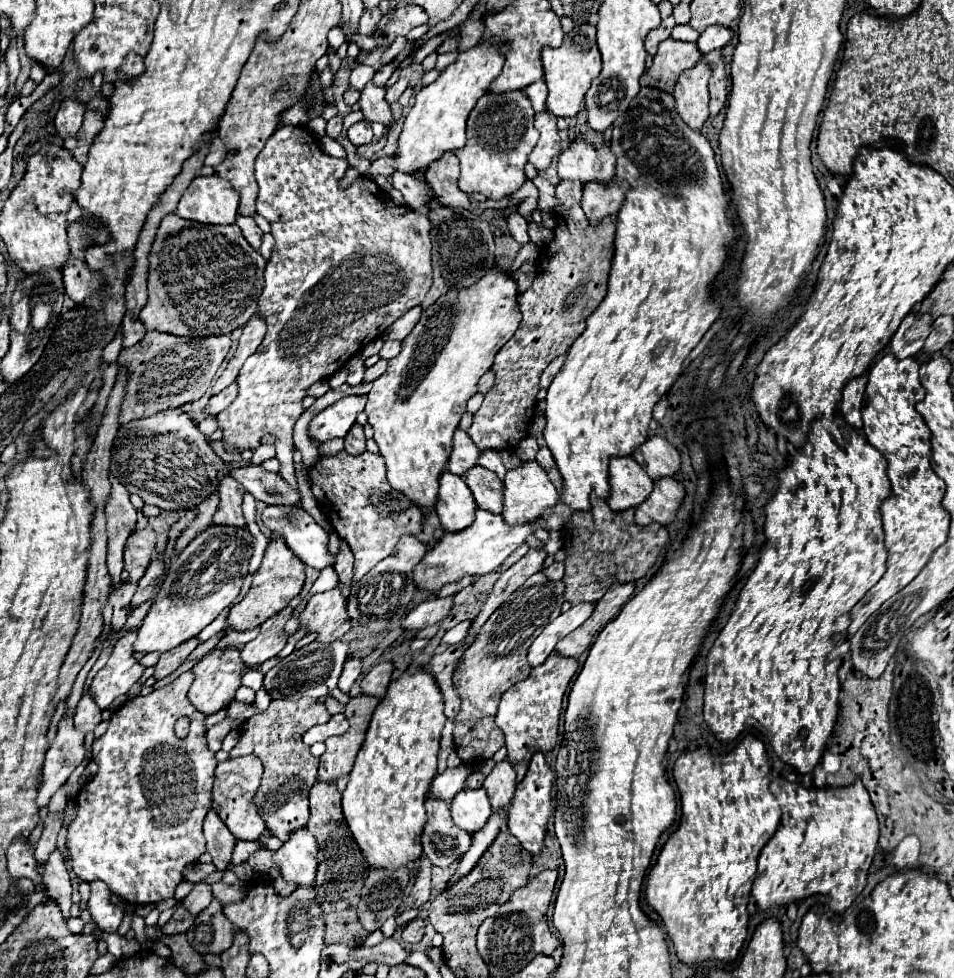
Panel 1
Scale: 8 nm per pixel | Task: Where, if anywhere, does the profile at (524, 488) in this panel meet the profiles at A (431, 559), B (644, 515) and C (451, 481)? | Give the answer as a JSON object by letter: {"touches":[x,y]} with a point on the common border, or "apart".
{"A":{"touches":[524,524]},"B":"apart","C":"apart"}

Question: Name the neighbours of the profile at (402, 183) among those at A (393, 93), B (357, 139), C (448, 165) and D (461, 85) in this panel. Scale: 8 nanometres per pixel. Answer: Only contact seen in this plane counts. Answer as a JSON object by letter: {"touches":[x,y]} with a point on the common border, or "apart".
{"A":"apart","B":"apart","C":{"touches":[431,187]},"D":{"touches":[404,173]}}

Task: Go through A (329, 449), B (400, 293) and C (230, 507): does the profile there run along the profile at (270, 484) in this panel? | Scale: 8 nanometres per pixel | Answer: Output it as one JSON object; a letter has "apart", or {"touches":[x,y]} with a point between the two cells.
{"A":"apart","B":{"touches":[287,481]},"C":{"touches":[237,481]}}

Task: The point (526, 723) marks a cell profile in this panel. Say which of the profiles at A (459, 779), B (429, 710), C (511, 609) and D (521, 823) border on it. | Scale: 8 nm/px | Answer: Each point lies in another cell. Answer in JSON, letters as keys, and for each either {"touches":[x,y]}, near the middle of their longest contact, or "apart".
{"A":"apart","B":"apart","C":{"touches":[499,703]},"D":{"touches":[529,763]}}

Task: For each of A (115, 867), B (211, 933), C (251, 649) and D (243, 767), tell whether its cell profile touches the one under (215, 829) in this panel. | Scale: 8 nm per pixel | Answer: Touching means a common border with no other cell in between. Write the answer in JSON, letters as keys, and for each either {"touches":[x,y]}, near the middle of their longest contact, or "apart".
{"A":{"touches":[202,829]},"B":"apart","C":"apart","D":{"touches":[225,824]}}

